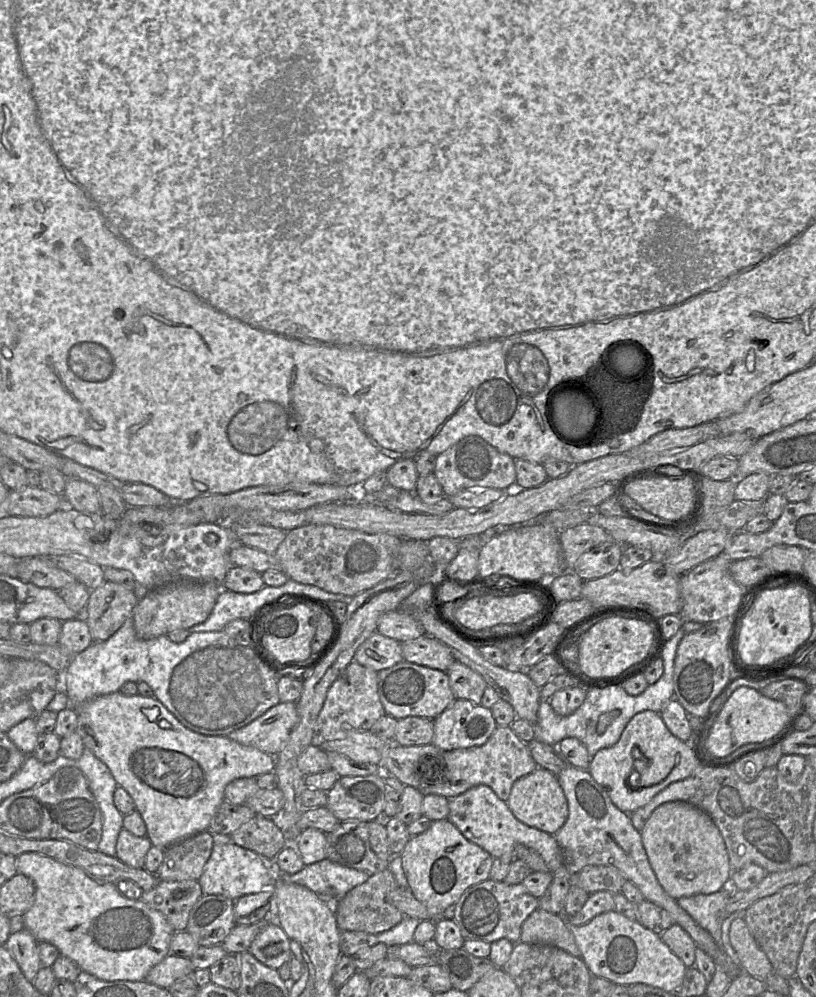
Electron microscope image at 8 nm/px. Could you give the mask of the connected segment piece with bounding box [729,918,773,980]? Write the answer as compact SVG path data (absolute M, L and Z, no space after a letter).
M743 918L732 921L729 937L739 957L742 970L758 979L765 980L773 970L772 964L757 944Z

